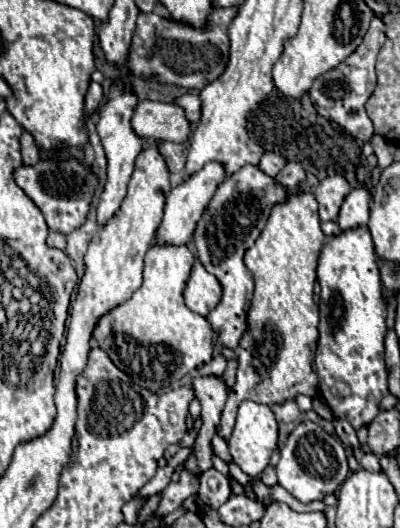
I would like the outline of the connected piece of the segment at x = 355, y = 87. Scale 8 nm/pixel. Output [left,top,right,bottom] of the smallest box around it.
[308,17,384,141]

